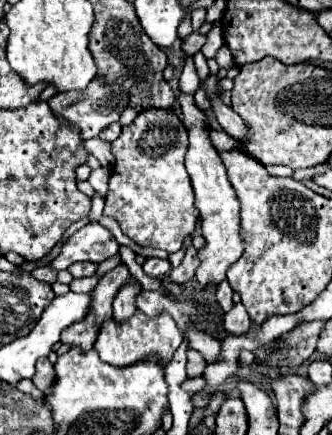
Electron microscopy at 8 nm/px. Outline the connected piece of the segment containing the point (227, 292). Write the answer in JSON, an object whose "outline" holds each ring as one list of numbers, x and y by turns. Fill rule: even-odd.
{"outline":[[221,282,221,310,229,312,233,306,233,290,229,282]]}

